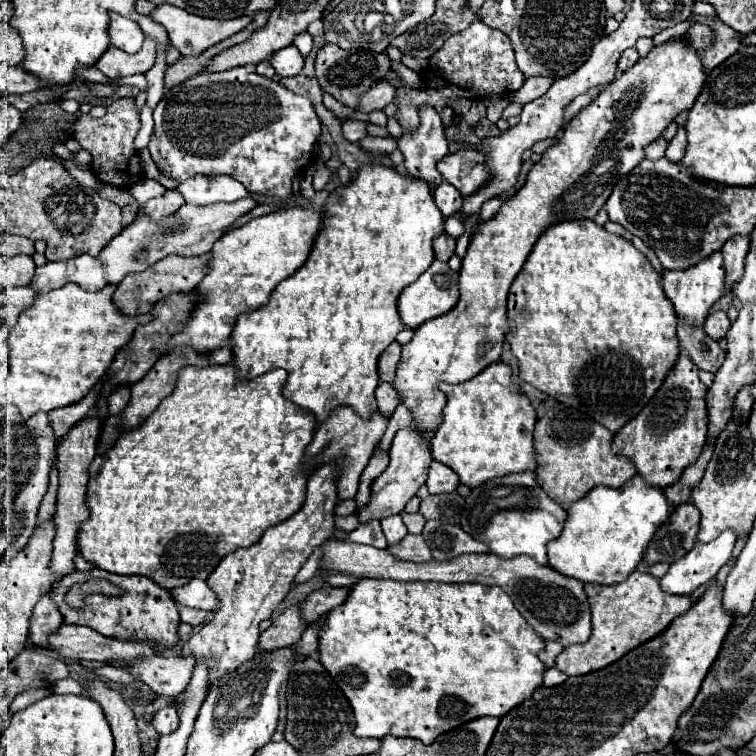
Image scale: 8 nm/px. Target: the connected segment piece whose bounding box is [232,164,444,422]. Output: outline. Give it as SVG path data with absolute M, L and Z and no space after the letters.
M368 164L368 166L360 166L358 174L350 180L350 184L342 184L338 186L334 192L328 194L326 202L324 202L324 218L322 218L322 228L318 230L316 238L314 238L314 244L312 244L312 250L308 254L308 260L302 264L302 268L298 272L294 272L290 278L282 280L272 296L270 296L270 302L254 312L246 312L246 314L240 314L238 320L236 320L236 326L232 330L232 352L234 352L234 364L238 366L240 370L240 376L242 378L256 378L272 368L284 368L288 372L288 380L284 384L284 396L292 402L296 402L298 406L306 408L306 410L312 410L316 420L318 422L324 422L324 418L328 416L328 412L340 404L346 404L346 406L352 406L360 416L368 418L374 410L376 410L376 398L374 398L374 390L376 386L380 384L380 378L378 378L378 358L380 354L396 340L396 334L404 328L404 324L400 322L398 318L398 310L396 310L396 298L398 298L398 292L408 286L410 282L418 280L420 274L424 274L428 270L428 266L434 262L434 252L432 252L432 240L436 236L440 236L444 232L444 216L442 212L436 208L434 200L432 200L432 190L430 186L424 182L424 180L418 180L418 178L412 178L408 174L400 174L398 170L394 168L388 168L388 166L376 166L376 164Z

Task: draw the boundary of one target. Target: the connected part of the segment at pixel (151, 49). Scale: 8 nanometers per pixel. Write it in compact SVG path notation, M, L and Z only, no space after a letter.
M146 36L144 46L136 54L126 54L114 46L110 46L102 58L96 62L96 68L106 74L108 78L120 78L120 76L132 76L132 74L144 74L148 72L156 62L158 42L154 38Z

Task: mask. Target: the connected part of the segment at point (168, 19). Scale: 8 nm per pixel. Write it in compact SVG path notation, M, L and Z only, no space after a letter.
M160 4L156 6L150 14L148 14L154 22L162 24L168 32L168 38L170 38L170 44L176 46L184 56L186 54L192 54L192 56L198 56L200 52L204 52L206 48L210 48L212 44L218 44L220 40L240 32L244 26L250 24L250 16L242 16L242 18L234 18L234 20L216 20L216 18L202 18L202 16L194 16L178 6L170 6L170 4Z

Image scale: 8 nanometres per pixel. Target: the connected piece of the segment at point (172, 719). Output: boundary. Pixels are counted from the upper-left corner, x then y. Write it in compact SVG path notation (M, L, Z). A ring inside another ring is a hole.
M168 706L168 708L162 708L154 714L152 718L152 726L156 728L156 732L162 736L162 734L170 734L178 728L178 712L176 712L176 706Z

